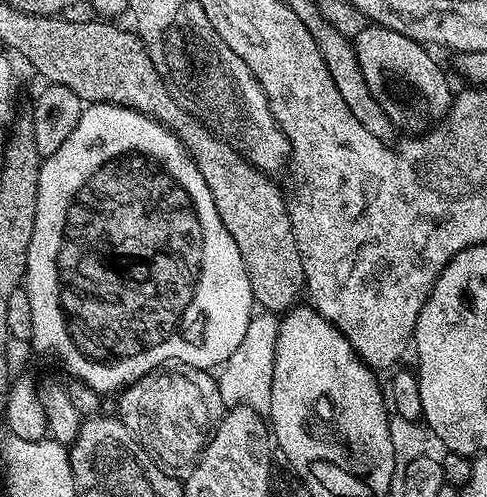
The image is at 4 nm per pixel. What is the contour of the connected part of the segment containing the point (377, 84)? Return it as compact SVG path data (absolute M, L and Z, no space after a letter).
M365 25L352 40L353 48L363 69L367 89L381 103L381 108L389 115L394 128L401 129L405 123L405 111L445 111L451 107L449 79L445 71L432 59L430 48L423 43L403 37L386 27Z

